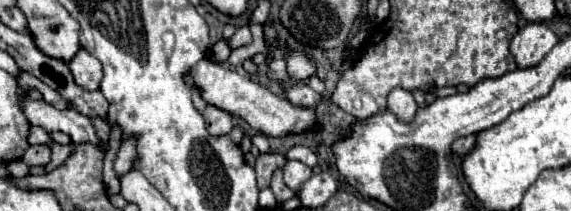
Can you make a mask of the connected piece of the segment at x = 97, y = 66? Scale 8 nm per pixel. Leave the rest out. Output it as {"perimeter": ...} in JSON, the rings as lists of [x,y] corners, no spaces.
{"perimeter":[[[80,50],[72,60],[70,60],[70,72],[74,76],[74,82],[82,86],[84,90],[98,90],[102,82],[102,64],[96,56],[88,54],[86,50]]]}

